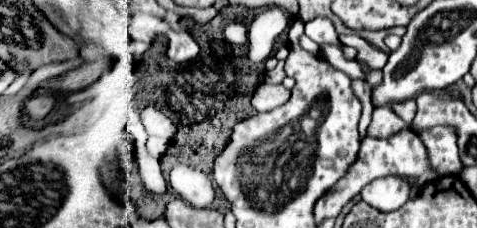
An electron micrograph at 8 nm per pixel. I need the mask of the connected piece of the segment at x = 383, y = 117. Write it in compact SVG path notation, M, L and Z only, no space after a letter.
M376 107L373 110L367 135L375 137L375 139L389 138L397 135L403 129L415 131L411 124L405 123L401 117L392 111L391 107Z

